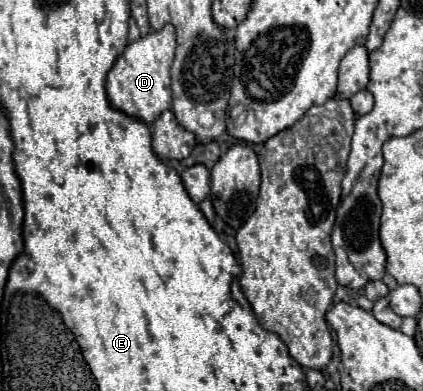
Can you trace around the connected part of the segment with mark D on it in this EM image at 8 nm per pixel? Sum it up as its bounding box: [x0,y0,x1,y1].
[106,24,176,122]

